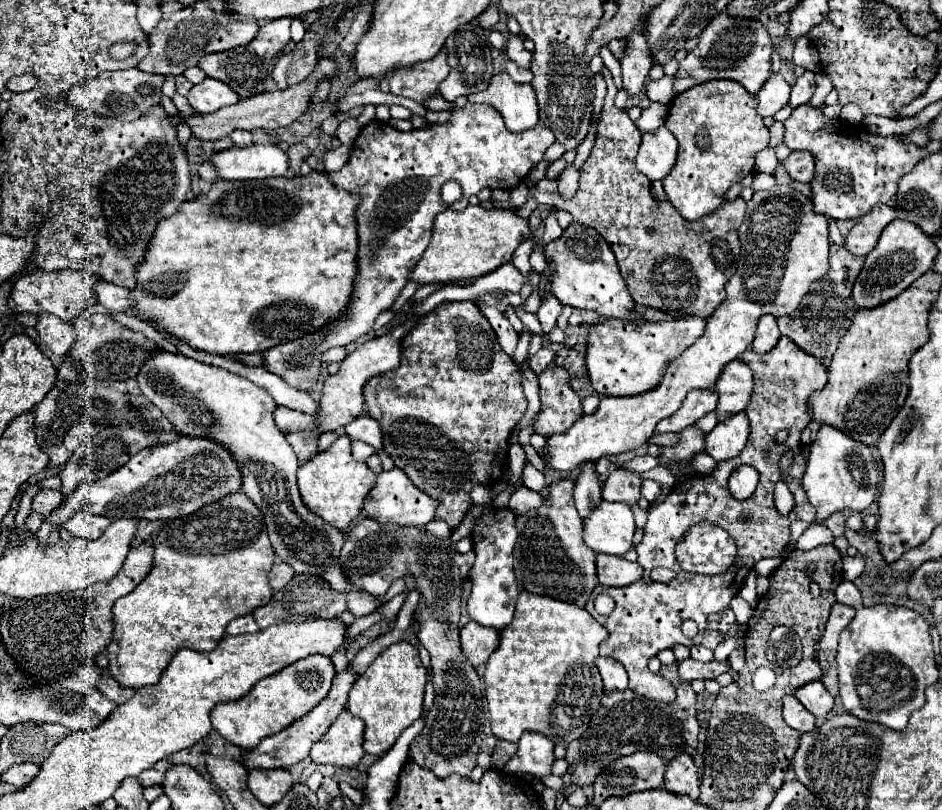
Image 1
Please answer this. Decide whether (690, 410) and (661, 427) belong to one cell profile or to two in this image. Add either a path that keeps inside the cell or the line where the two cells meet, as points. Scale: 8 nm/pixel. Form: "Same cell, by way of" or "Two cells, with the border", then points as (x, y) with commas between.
Same cell, by way of (668, 428)

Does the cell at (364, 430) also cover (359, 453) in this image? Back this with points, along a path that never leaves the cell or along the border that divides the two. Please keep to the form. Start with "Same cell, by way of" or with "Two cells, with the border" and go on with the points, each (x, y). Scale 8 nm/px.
Two cells, with the border (351, 439), (363, 440), (364, 442), (370, 444), (370, 446), (373, 446), (378, 452)

